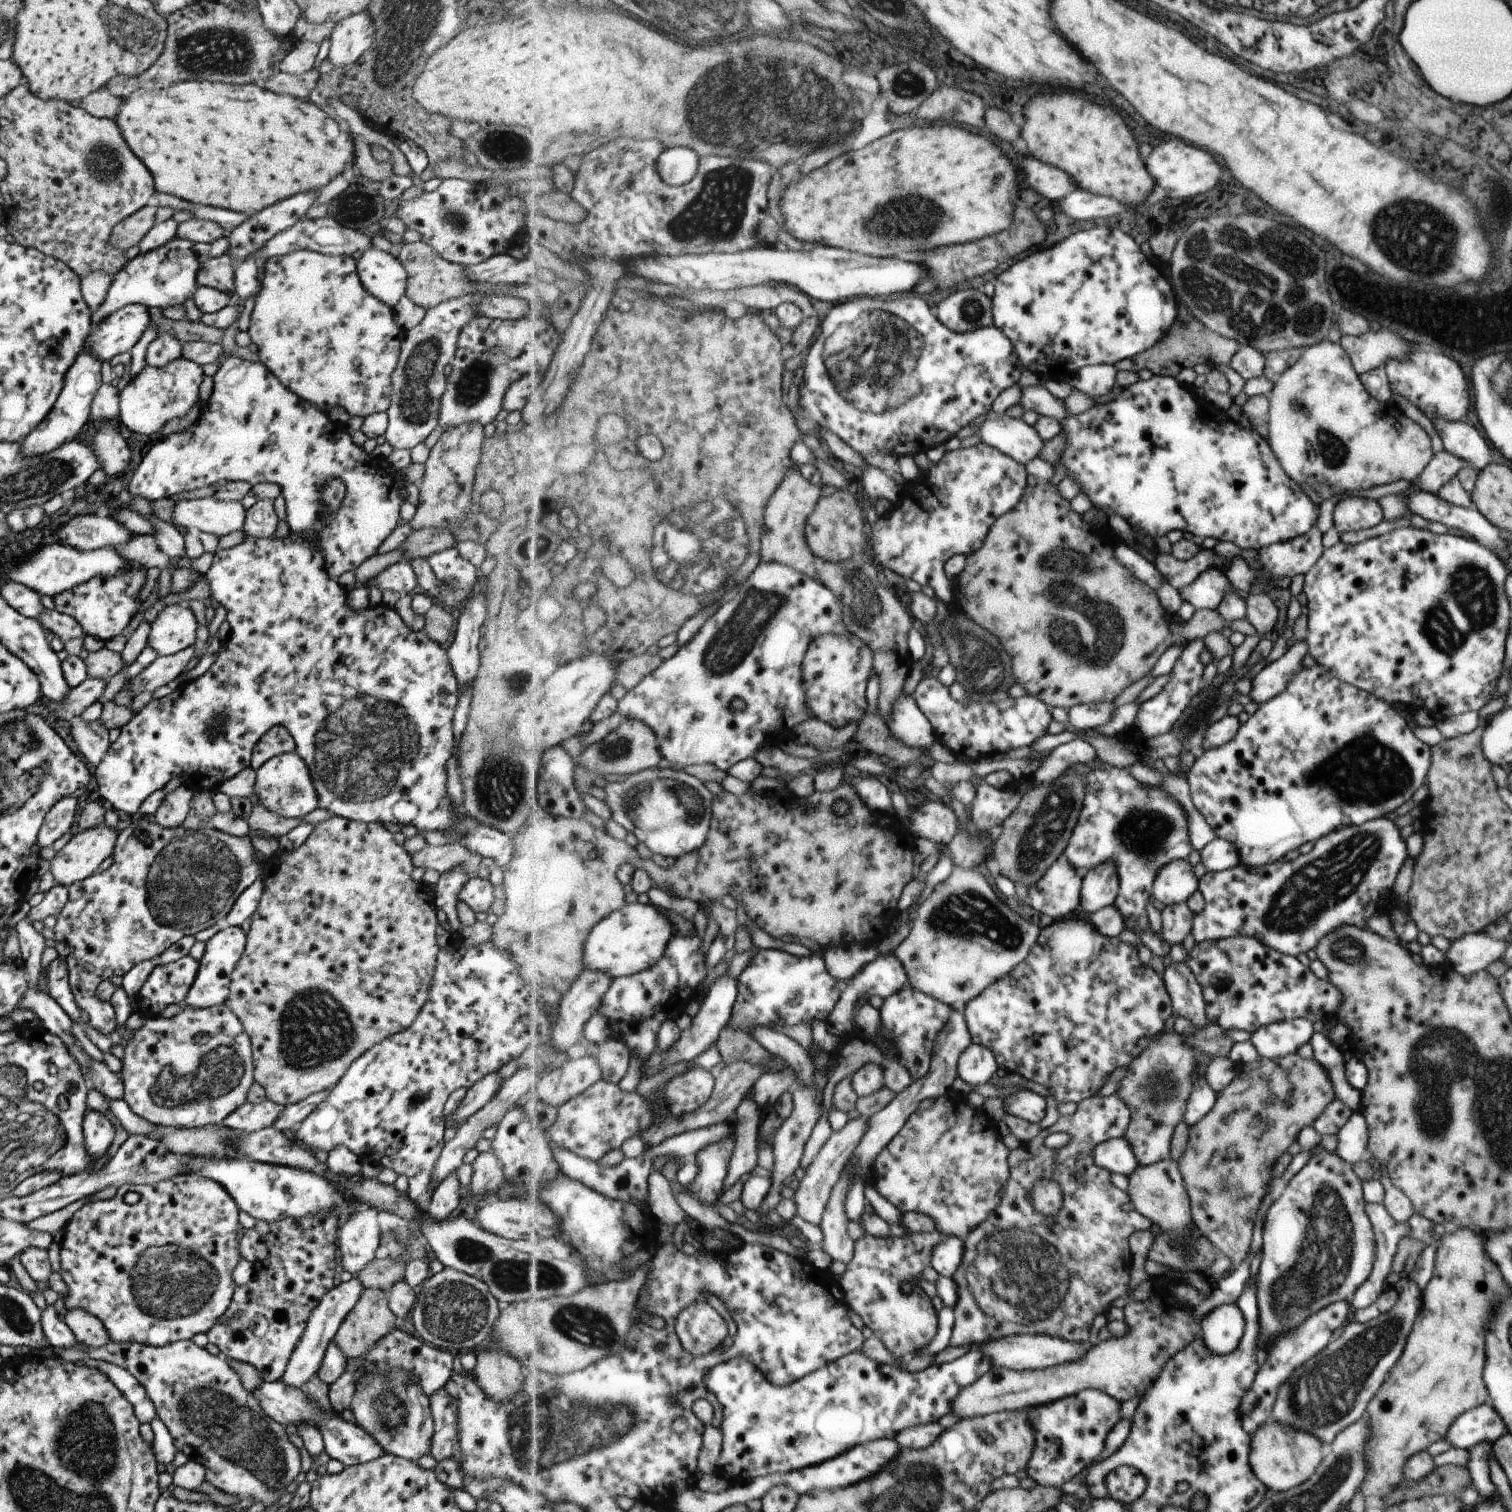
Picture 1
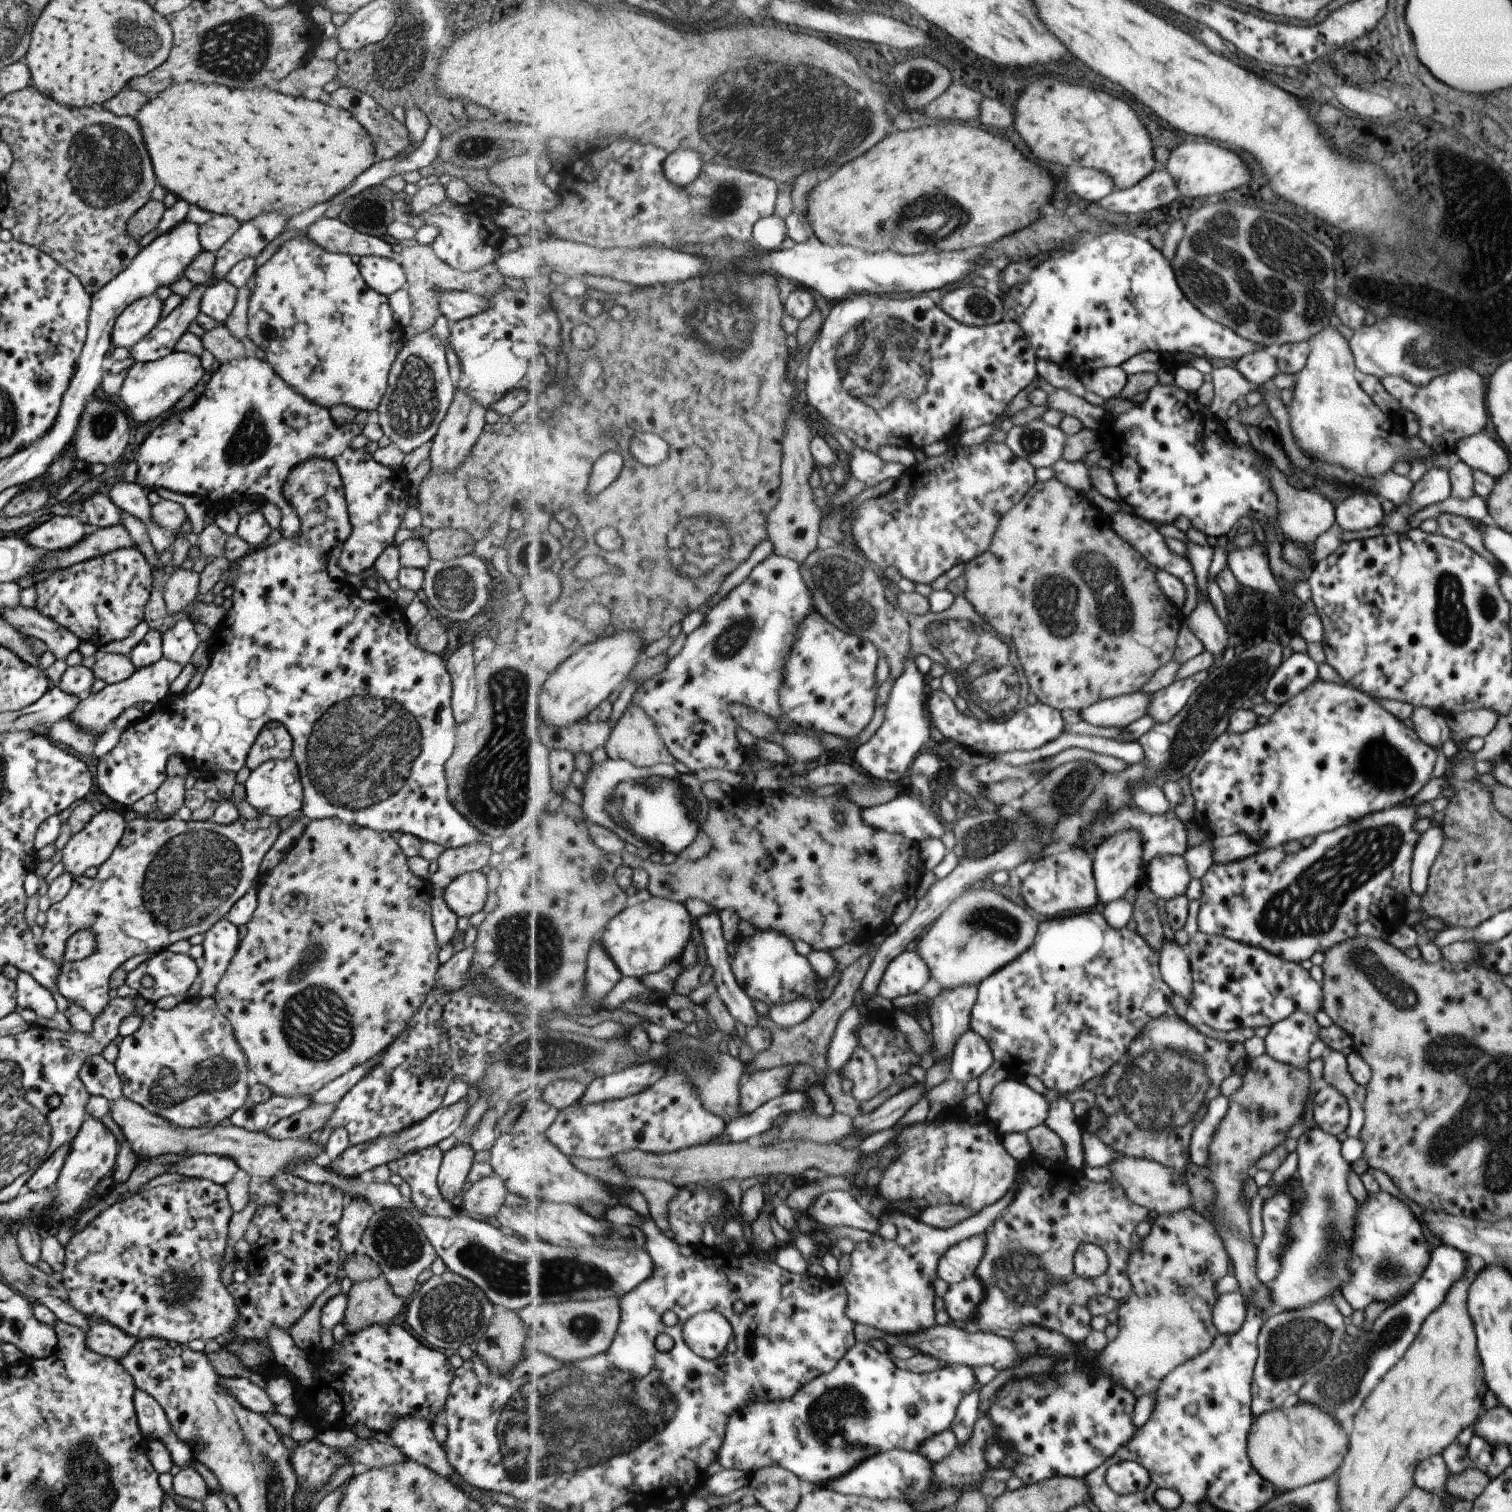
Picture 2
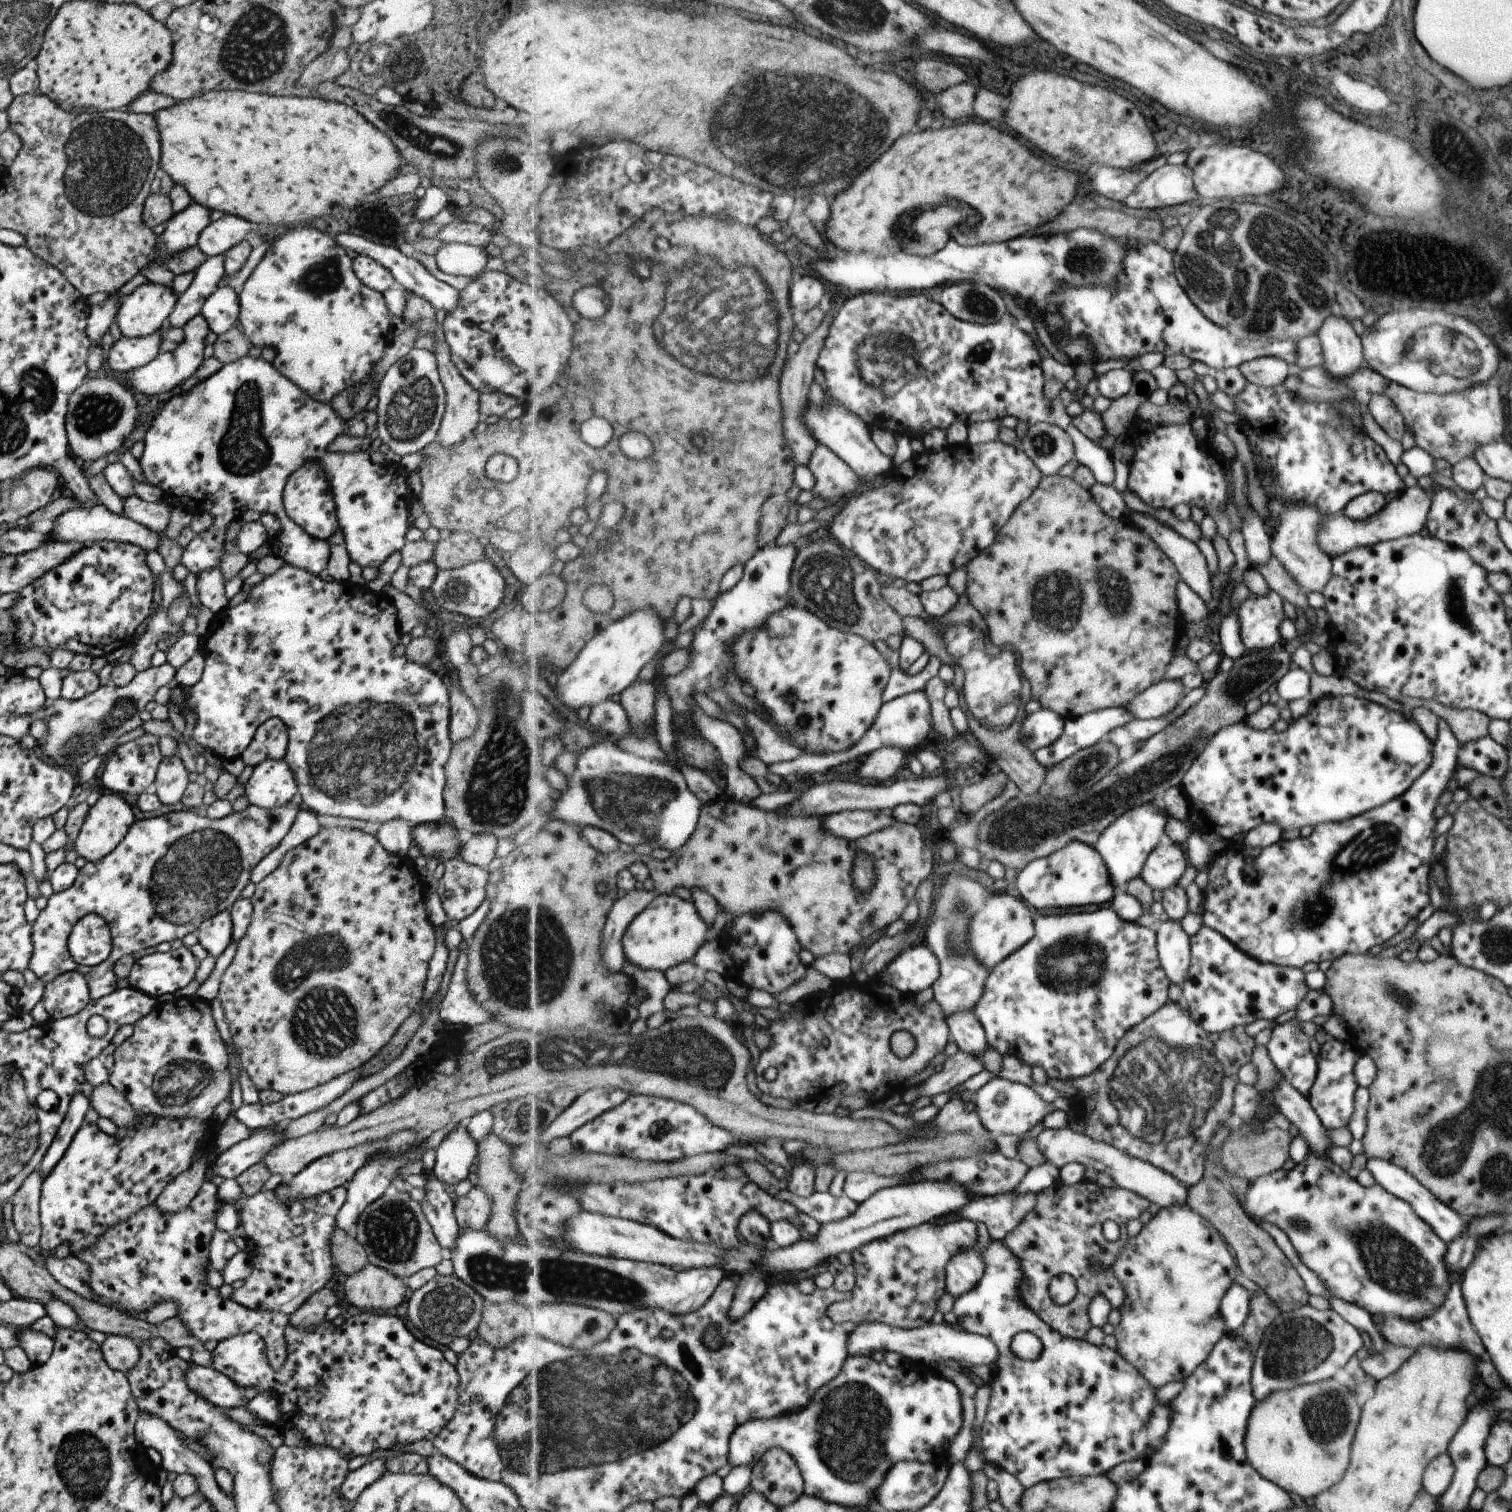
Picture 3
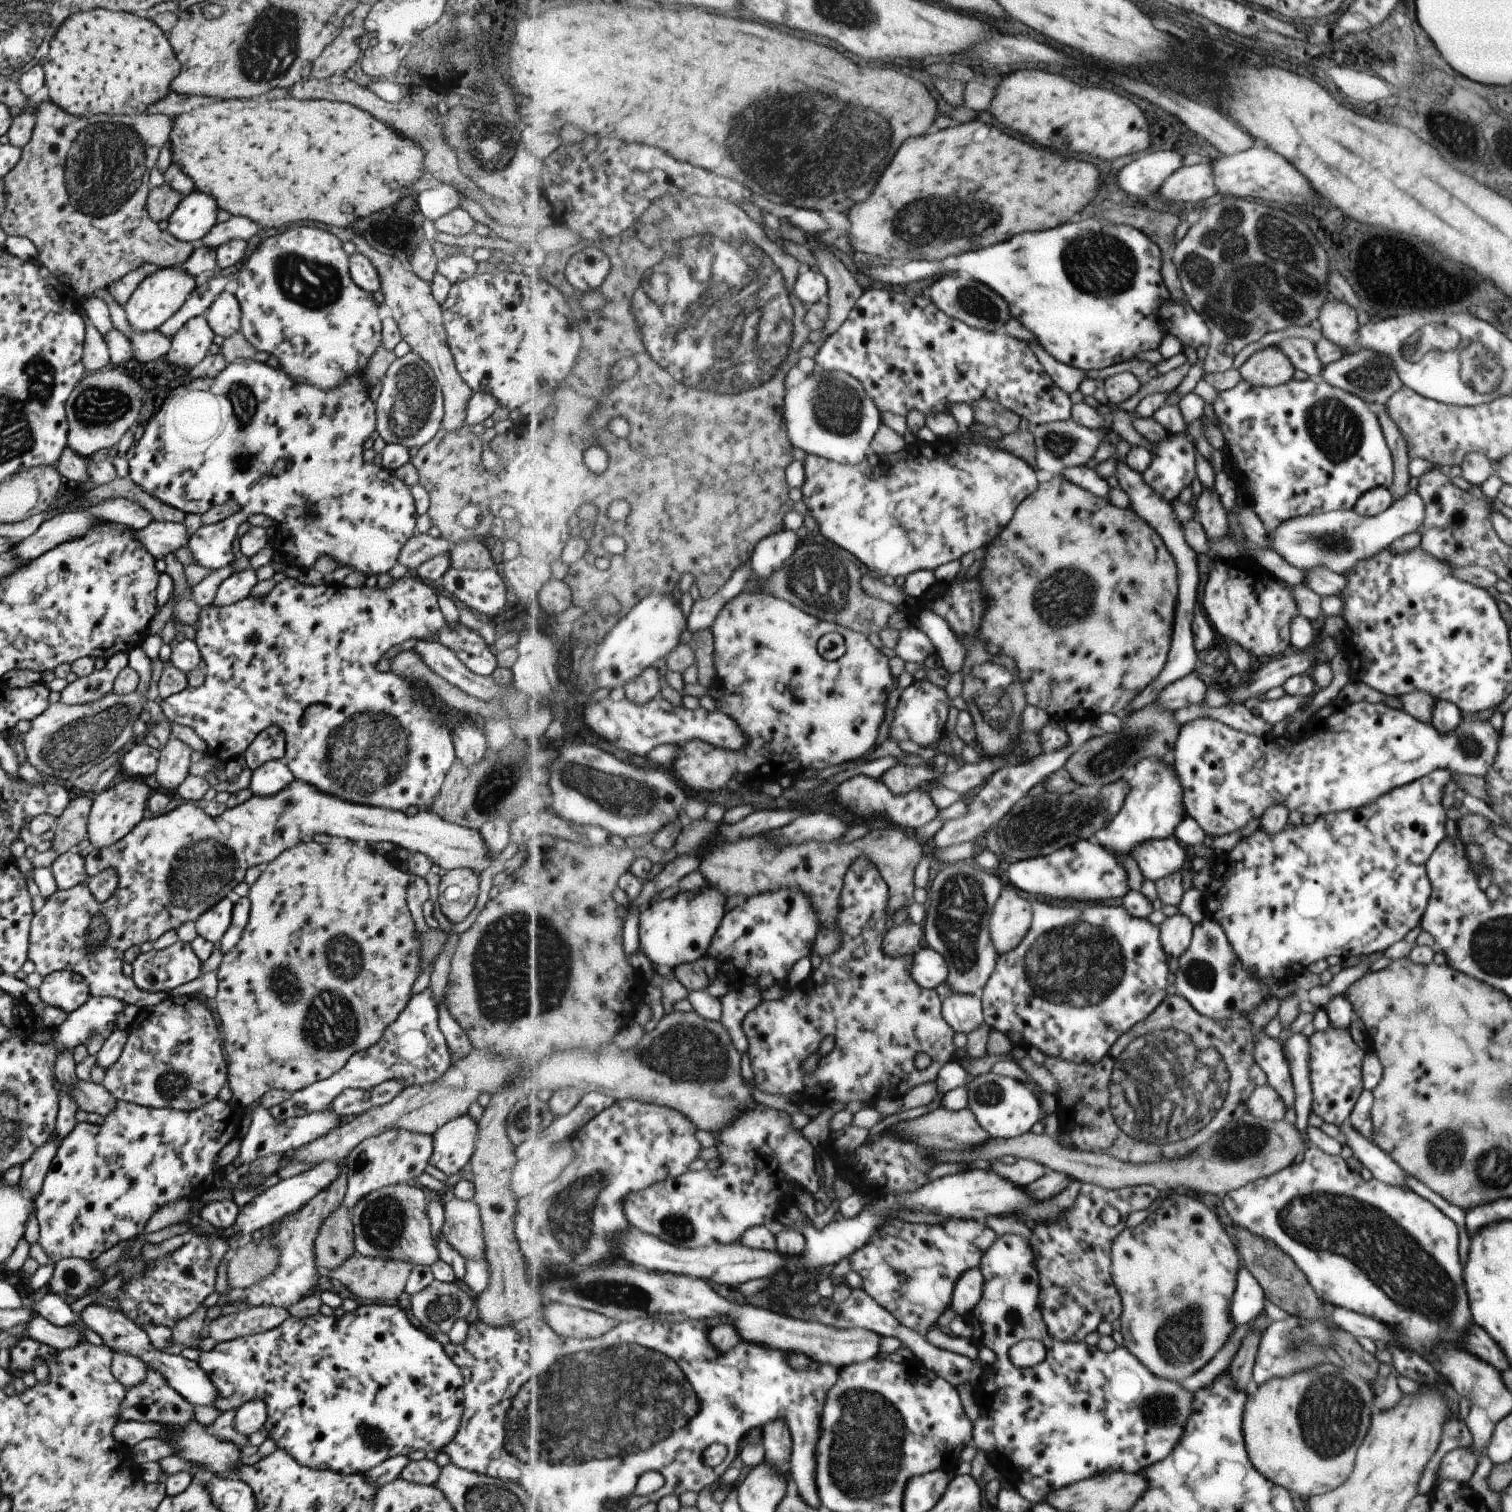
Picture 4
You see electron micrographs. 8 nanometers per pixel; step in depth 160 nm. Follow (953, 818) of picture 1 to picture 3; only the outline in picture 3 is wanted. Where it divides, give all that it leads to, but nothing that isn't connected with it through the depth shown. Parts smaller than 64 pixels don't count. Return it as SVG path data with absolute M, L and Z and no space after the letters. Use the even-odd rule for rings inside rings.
M862 810L841 811L822 818L826 831L850 841L867 837L872 832L891 826L895 821L893 813L885 816L883 812Z

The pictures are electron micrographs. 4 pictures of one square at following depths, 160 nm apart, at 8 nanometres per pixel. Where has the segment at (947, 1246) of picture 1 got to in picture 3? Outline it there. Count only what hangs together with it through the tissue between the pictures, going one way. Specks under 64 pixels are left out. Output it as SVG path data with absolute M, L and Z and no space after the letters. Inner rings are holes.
M975 1222L979 1229L979 1240L972 1249L961 1252L951 1260L947 1268L947 1291L956 1299L971 1292L981 1278L986 1266L983 1251L993 1241L984 1222Z

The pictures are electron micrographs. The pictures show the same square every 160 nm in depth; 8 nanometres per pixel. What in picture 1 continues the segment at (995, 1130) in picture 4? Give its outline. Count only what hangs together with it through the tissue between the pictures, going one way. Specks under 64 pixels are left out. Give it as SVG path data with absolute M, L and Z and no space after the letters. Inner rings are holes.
M1017 1090L1007 1099L1007 1112L1031 1123L1041 1123L1048 1116L1048 1101L1033 1090Z

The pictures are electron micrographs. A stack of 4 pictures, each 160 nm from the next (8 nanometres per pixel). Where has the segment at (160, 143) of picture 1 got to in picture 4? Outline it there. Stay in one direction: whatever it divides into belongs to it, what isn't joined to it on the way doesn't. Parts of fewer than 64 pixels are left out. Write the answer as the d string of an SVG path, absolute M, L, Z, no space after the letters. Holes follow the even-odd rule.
M326 99L313 100L221 100L213 104L205 104L201 108L193 108L189 112L183 112L173 120L173 128L169 130L168 145L171 152L170 162L175 162L179 170L193 182L194 190L215 200L217 208L223 209L230 215L240 215L251 220L255 225L263 229L277 228L282 230L294 222L319 222L327 226L339 226L345 228L351 220L364 218L393 206L397 200L410 195L407 190L411 184L423 175L423 152L417 144L413 144L407 138L401 138L395 134L389 126L379 122L373 116L367 115L363 110L340 101Z

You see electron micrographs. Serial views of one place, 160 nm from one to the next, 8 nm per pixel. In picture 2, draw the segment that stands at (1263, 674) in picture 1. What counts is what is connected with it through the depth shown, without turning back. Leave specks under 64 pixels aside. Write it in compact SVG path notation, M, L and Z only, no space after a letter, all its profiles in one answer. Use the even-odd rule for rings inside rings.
M1292 653L1274 670L1266 684L1263 697L1280 705L1299 694L1317 679L1316 664L1307 653Z

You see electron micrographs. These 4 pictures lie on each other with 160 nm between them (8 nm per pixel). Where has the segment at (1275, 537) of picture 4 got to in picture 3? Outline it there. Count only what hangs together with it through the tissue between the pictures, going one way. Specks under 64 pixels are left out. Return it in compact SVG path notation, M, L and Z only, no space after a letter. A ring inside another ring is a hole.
M1415 485L1405 487L1403 492L1389 500L1388 504L1375 515L1353 520L1345 514L1335 515L1333 518L1324 518L1318 524L1316 532L1317 546L1329 558L1339 557L1344 553L1359 547L1371 547L1381 541L1400 539L1401 537L1417 534L1427 522L1428 508L1431 506L1431 496L1428 491Z

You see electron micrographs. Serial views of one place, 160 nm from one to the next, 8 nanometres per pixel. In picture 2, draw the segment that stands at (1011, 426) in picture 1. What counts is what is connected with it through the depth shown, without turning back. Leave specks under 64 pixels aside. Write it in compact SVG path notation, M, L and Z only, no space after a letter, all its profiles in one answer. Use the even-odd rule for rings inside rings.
M1041 418L1025 426L1014 425L1007 432L1006 443L1018 457L1023 457L1025 460L1028 460L1035 468L1043 468L1043 466L1053 467L1054 464L1059 463L1063 459L1068 437L1069 435L1065 434L1060 426L1050 425Z

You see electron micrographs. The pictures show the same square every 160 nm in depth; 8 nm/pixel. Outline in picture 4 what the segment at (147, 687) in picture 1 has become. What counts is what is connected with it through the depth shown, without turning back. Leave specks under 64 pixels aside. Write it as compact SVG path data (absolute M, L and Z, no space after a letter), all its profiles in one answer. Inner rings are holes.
M133 690L131 694L107 692L99 700L84 704L49 703L39 716L30 721L29 731L21 737L25 759L45 776L75 782L92 766L115 752L123 752L124 744L133 736L133 723L139 718L146 700L146 692L139 694L139 690Z

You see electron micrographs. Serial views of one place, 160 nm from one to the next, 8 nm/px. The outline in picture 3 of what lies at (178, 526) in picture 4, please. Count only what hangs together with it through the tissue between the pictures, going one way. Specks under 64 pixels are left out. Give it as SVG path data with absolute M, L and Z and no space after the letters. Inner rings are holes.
M95 504L90 507L69 509L52 520L52 528L48 532L49 541L53 543L71 543L76 545L92 544L95 541L117 541L137 545L145 552L155 551L159 540L166 537L163 533L145 528L130 518L109 512L103 505Z

